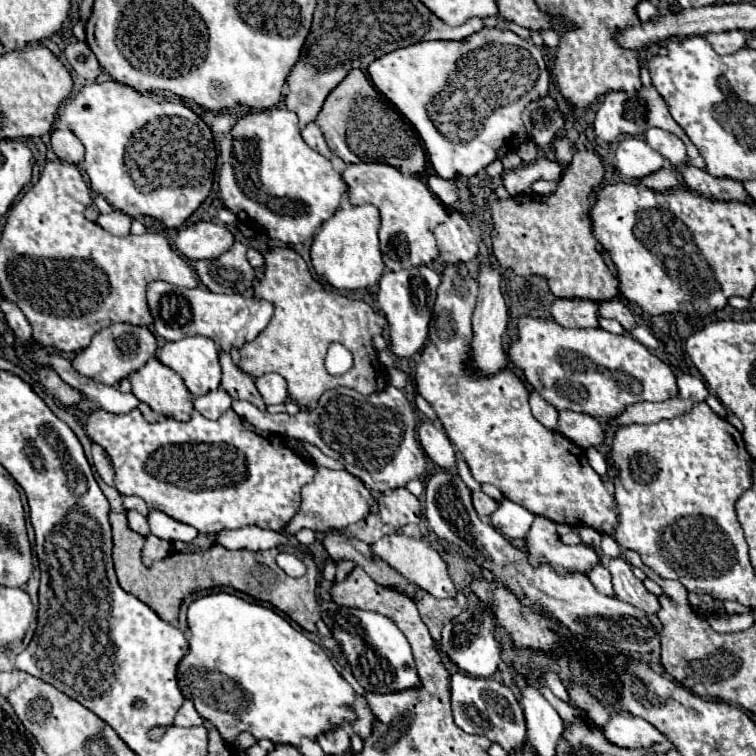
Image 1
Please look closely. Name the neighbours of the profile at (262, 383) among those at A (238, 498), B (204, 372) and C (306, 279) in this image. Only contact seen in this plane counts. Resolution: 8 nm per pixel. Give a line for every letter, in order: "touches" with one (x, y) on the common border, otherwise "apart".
A: apart
B: apart
C: touches (281, 376)

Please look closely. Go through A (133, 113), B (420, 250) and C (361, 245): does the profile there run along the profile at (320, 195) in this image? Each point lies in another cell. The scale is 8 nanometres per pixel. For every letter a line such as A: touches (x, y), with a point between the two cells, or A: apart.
A: touches (217, 162)
B: touches (345, 183)
C: touches (325, 221)

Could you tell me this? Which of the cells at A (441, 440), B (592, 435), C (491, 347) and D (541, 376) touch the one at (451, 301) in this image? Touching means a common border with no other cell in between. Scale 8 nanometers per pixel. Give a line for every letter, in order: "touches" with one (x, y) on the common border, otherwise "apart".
A: touches (448, 437)
B: touches (570, 440)
C: touches (473, 336)
D: touches (526, 382)

